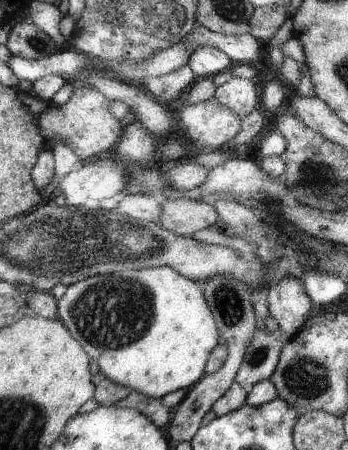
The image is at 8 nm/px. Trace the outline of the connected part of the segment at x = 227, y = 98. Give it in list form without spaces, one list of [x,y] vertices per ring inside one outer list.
[[[229,79],[227,83],[223,83],[221,87],[215,89],[213,99],[225,107],[229,107],[229,111],[237,113],[241,119],[247,117],[249,113],[253,113],[261,99],[255,93],[255,85],[251,79]]]

